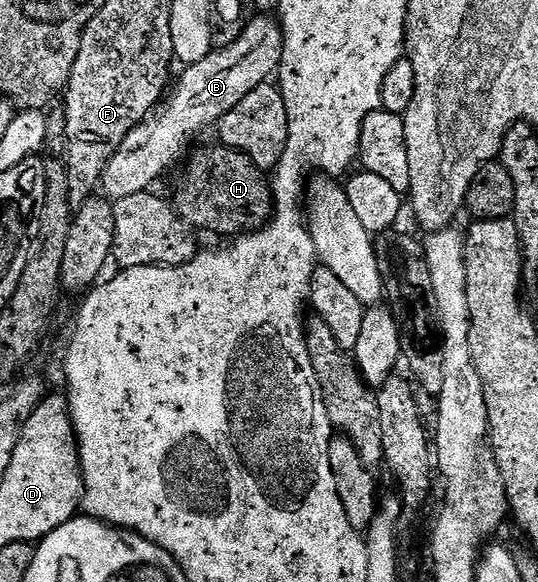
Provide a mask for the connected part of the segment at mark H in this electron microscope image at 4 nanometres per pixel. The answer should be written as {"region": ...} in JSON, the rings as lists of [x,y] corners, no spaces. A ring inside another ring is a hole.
{"region":[[[226,145],[218,146],[190,152],[191,160],[189,155],[173,198],[175,212],[199,233],[212,231],[215,235],[238,237],[257,231],[267,224],[273,210],[268,176],[247,155]]]}

